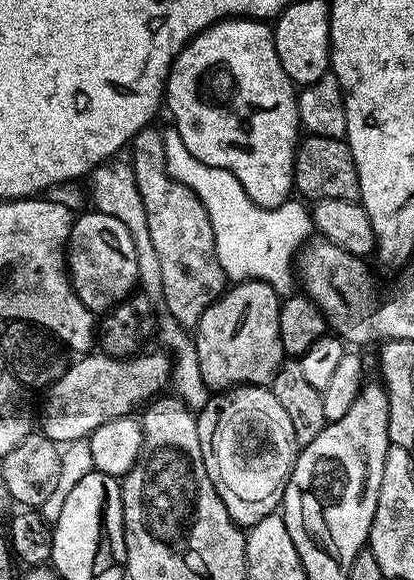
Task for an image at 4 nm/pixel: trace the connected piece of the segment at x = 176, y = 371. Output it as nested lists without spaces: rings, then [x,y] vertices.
[[[119,159],[104,161],[90,174],[91,193],[89,189],[89,201],[95,204],[92,206],[98,212],[113,215],[113,219],[121,219],[121,223],[125,223],[125,227],[129,227],[129,235],[133,235],[133,247],[137,247],[138,288],[151,302],[151,308],[157,318],[157,337],[159,333],[160,339],[165,343],[163,345],[166,346],[173,358],[170,388],[173,390],[174,396],[182,400],[188,408],[198,411],[205,407],[205,403],[213,396],[213,393],[212,390],[207,388],[205,379],[201,375],[201,359],[197,355],[194,336],[184,326],[179,325],[177,319],[173,319],[173,315],[165,307],[163,288],[161,287],[161,263],[157,260],[157,250],[153,248],[153,239],[149,236],[145,203],[141,203],[141,193],[137,191],[135,173],[126,160],[117,160]]]

